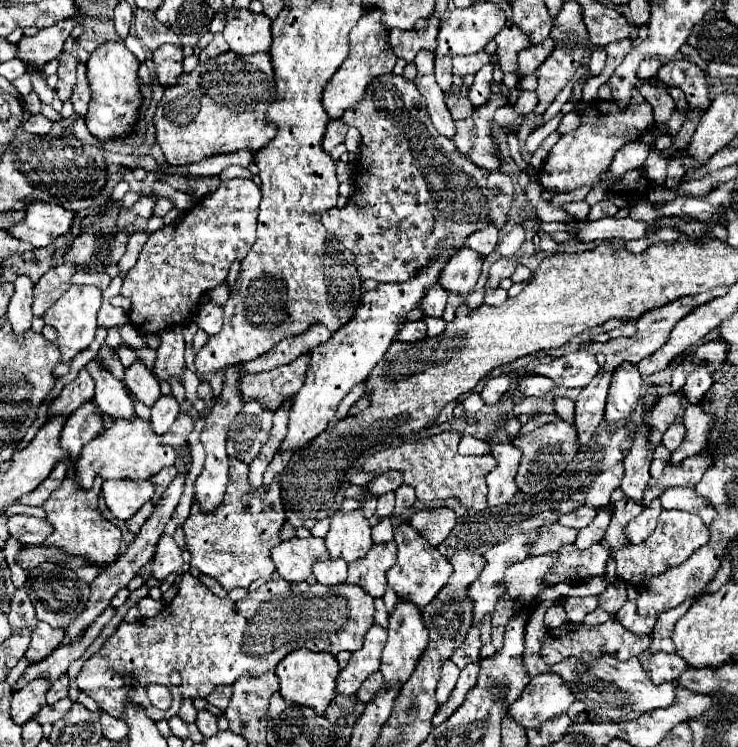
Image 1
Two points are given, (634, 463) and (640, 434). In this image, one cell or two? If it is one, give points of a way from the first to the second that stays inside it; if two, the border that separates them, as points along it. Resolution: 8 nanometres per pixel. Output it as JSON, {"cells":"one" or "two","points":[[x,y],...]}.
{"cells":"one","points":[[639,449]]}

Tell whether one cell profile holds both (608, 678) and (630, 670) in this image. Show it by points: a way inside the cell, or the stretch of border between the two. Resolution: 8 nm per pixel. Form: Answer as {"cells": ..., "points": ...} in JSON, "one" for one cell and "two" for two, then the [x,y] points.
{"cells":"one","points":[[620,676]]}

